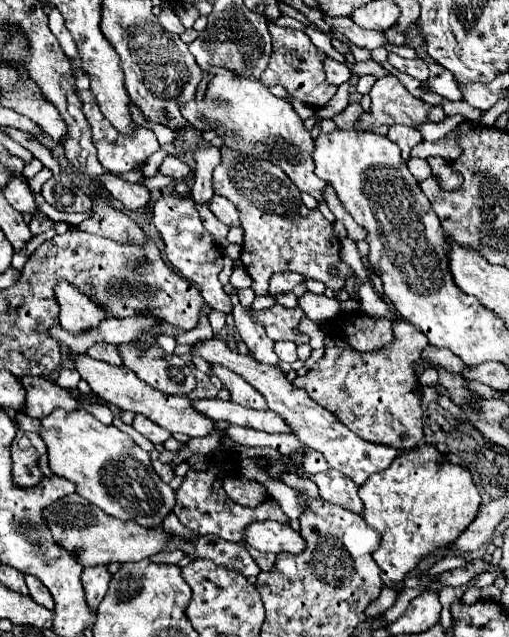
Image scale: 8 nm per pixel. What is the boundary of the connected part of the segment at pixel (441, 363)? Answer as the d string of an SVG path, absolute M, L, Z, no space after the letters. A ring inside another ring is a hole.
M427 345L423 351L421 351L423 359L427 359L429 363L433 363L435 367L441 367L445 371L451 371L453 375L461 375L463 377L463 371L467 369L467 365L457 359L457 355L453 355L449 349L439 349L439 347L433 347L433 345Z

